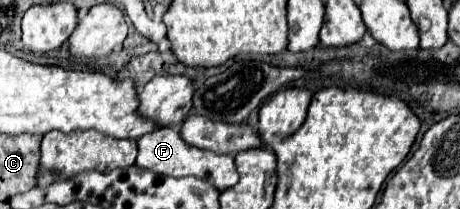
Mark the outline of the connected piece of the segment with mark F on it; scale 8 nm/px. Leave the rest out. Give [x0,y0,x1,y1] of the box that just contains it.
[135,127,239,191]

